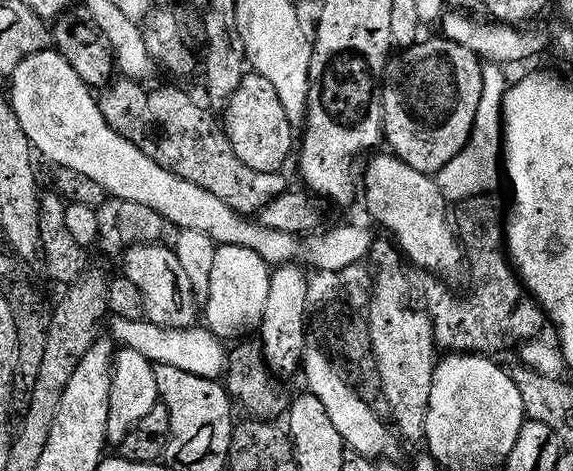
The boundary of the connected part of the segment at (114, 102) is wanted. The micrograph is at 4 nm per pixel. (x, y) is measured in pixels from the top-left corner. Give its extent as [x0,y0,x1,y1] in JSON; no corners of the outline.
[98,77,288,216]

